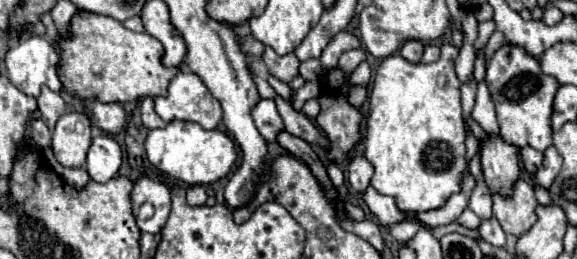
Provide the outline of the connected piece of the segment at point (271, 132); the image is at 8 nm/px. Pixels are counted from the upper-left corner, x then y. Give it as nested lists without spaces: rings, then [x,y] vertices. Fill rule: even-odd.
[[[260,100],[252,108],[252,118],[254,118],[258,132],[268,142],[276,142],[276,136],[280,132],[284,132],[284,122],[282,122],[282,118],[276,110],[276,104],[272,100]]]

